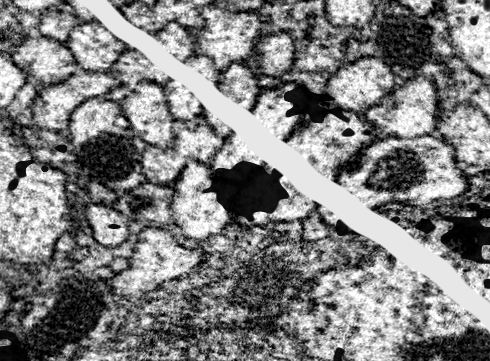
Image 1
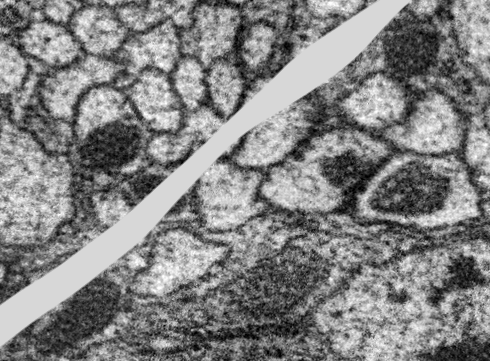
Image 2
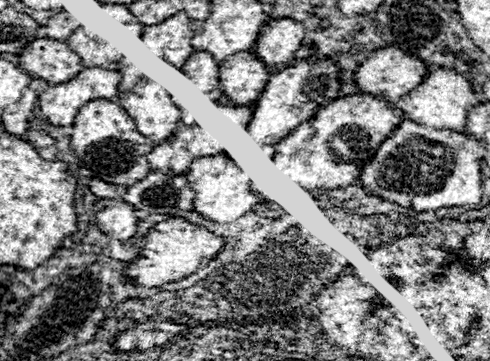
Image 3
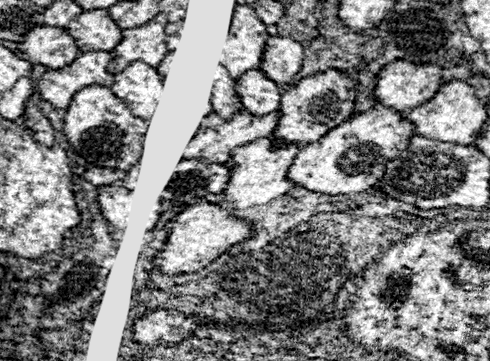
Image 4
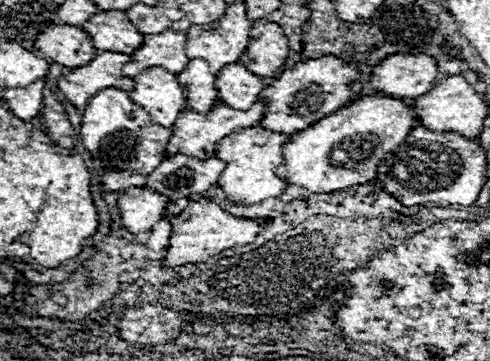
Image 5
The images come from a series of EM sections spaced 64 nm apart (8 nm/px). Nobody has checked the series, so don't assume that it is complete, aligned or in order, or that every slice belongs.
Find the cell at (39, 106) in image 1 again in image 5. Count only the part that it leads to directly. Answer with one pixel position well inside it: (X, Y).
(105, 71)

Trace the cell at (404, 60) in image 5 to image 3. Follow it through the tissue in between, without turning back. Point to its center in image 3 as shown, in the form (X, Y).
(390, 72)

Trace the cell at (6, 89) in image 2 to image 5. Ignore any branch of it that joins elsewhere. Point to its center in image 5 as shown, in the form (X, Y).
(14, 66)

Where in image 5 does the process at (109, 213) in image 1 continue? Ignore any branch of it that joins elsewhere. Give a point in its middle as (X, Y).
(142, 210)

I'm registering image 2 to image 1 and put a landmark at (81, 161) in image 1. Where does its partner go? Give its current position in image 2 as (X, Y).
(84, 153)

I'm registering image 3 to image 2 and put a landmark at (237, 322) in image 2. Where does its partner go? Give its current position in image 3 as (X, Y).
(228, 312)

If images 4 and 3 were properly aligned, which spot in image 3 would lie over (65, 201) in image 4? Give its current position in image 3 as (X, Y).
(71, 209)

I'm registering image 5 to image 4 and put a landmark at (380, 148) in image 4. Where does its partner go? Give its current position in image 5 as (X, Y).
(366, 143)

